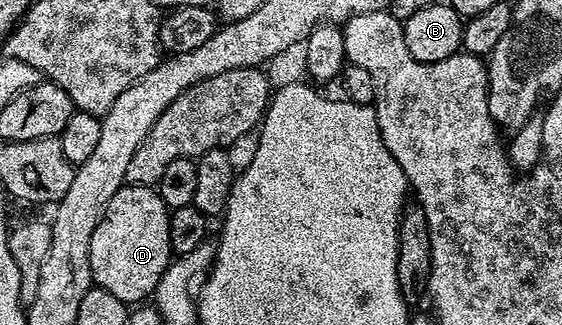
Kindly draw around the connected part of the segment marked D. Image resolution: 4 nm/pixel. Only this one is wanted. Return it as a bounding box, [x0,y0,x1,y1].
[90,183,174,305]

